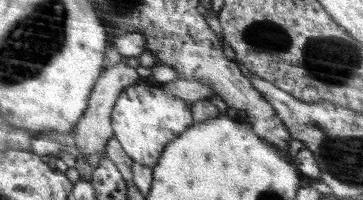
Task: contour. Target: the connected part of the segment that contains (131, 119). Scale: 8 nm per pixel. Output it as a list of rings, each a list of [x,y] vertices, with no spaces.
[[[135,84],[129,87],[117,101],[114,118],[116,138],[135,162],[155,168],[163,158],[167,146],[196,125],[194,105],[187,99],[170,95],[163,87]]]

